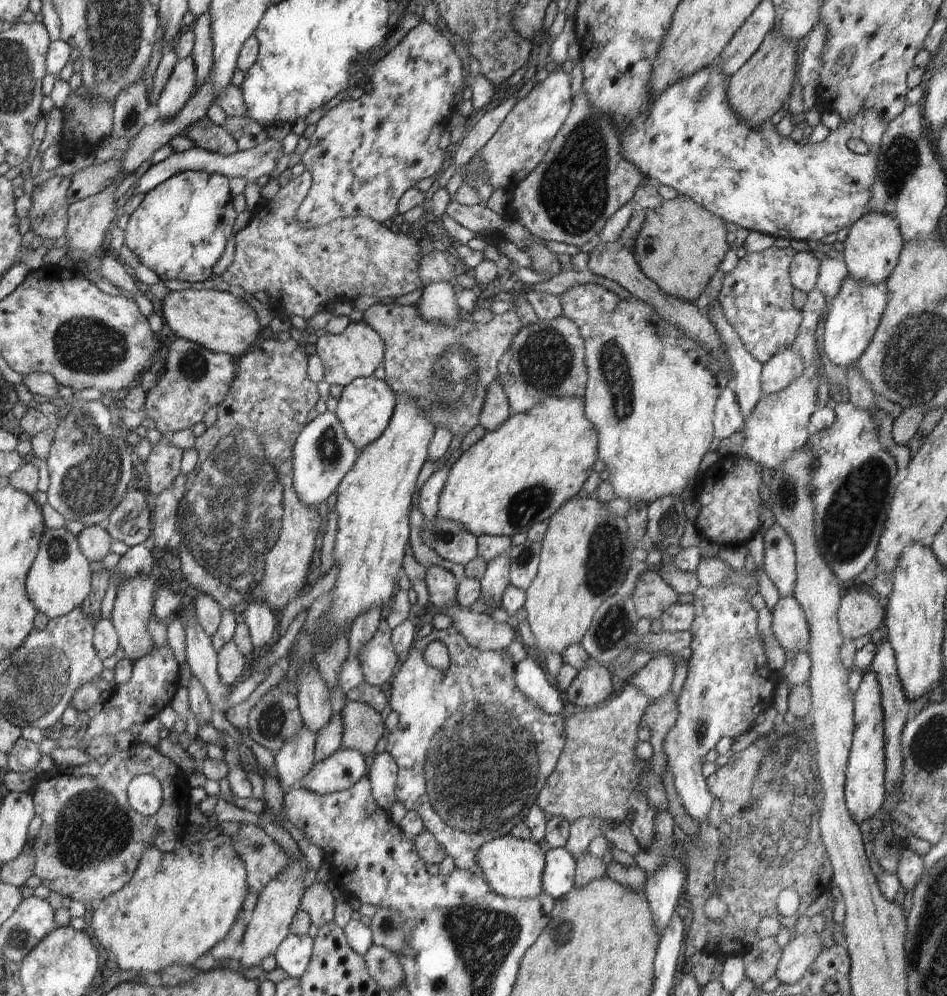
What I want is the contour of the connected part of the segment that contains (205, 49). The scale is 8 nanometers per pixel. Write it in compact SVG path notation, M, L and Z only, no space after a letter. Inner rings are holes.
M209 10L196 18L195 22L196 26L193 30L195 43L191 57L197 76L197 89L205 81L213 67L213 40Z

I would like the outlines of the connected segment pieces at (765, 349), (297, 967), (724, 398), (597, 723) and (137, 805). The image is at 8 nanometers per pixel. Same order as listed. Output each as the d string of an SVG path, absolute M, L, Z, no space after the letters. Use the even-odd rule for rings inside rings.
M772 246L739 259L734 272L725 274L717 297L726 320L734 327L743 347L762 364L795 341L802 313L793 305L793 284L789 275L798 246L787 249Z
M290 933L278 945L275 958L279 975L300 979L306 972L313 951L313 938L310 935Z
M730 385L724 389L715 404L713 431L716 438L725 439L745 426L745 418Z
M627 684L619 696L612 696L603 704L585 709L565 718L566 740L554 772L549 776L537 798L537 806L549 817L563 816L570 824L580 817L598 817L613 823L623 823L632 814L630 830L642 848L648 848L655 836L655 807L637 793L637 782L647 765L635 753L638 725L651 700L634 685Z
M153 773L135 776L127 786L130 806L142 816L155 815L163 803L163 788Z

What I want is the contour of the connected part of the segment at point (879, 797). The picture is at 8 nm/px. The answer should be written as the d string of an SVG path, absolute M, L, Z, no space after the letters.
M874 671L864 674L859 688L853 693L853 717L855 729L853 741L847 760L845 778L845 801L850 818L858 825L882 808L885 799L885 736L883 725L883 708L878 677Z

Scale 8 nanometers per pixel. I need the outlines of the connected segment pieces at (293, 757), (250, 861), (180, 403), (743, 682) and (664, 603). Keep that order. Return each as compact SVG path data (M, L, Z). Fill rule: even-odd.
M306 725L301 726L288 744L285 744L275 756L275 765L280 780L291 789L300 788L298 781L315 763L314 747L317 734Z
M240 823L241 827L231 836L234 850L244 861L249 890L259 894L259 892L270 882L283 868L290 862L286 851L267 832L264 832L258 825L250 823Z
M176 338L170 344L168 357L165 358L165 368L163 375L156 386L145 394L145 406L143 411L145 416L150 418L162 435L190 429L197 422L204 420L204 414L211 406L218 406L229 392L229 386L234 380L237 367L234 365L233 357L226 353L215 353L202 347L195 342L185 338Z
M734 583L714 585L706 588L698 585L693 593L695 617L691 624L692 640L689 647L692 656L688 660L687 677L685 679L678 705L681 710L675 725L664 738L663 749L667 756L667 764L672 767L674 784L686 812L699 825L708 824L708 812L712 810L714 795L707 787L702 776L700 759L706 756L724 736L738 738L740 734L752 730L756 717L774 704L774 695L779 681L778 675L768 665L764 650L764 637L759 633L758 613L746 599L746 591Z
M650 567L638 579L633 590L632 606L639 618L656 620L661 612L677 602L678 593L664 582L657 568Z

